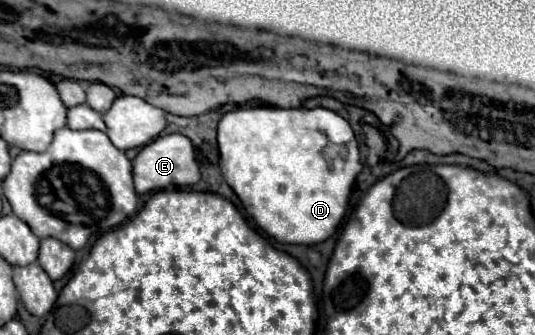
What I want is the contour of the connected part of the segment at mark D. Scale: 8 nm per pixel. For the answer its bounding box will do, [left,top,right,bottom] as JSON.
[218,107,362,245]

